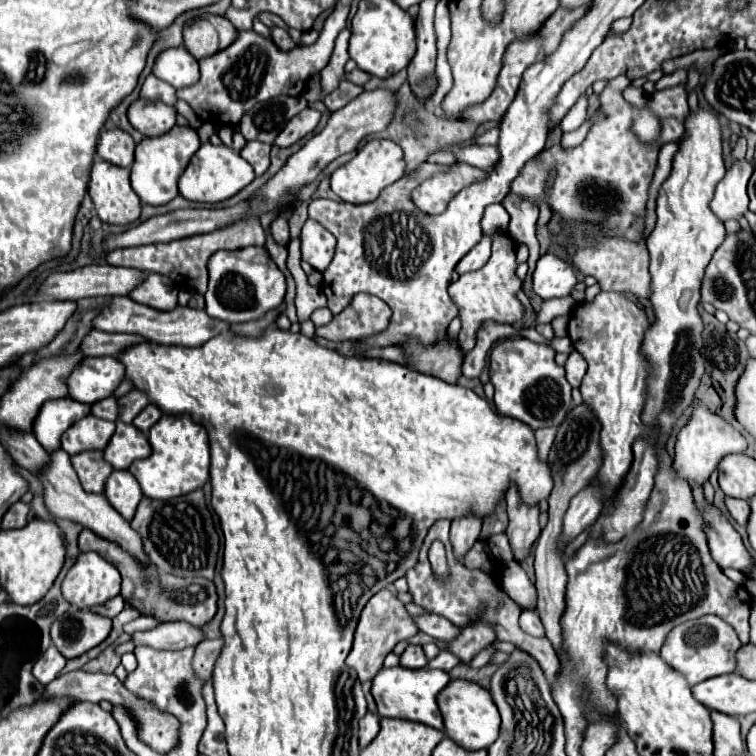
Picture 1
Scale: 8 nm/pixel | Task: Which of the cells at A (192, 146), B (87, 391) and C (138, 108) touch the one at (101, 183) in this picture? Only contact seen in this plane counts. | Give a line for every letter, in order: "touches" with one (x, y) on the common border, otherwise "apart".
A: touches (133, 188)
B: apart
C: apart

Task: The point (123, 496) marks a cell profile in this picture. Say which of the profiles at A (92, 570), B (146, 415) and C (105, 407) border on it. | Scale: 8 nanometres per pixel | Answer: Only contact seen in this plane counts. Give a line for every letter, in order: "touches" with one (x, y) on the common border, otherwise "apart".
A: apart
B: apart
C: apart

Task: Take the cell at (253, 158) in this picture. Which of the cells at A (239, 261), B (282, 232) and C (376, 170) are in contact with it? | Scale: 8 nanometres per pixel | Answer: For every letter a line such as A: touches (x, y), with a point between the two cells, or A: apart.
A: apart
B: apart
C: apart

